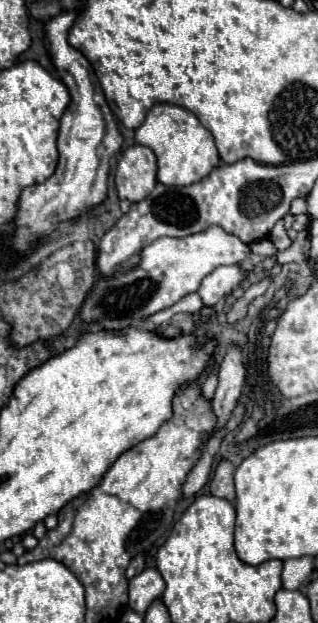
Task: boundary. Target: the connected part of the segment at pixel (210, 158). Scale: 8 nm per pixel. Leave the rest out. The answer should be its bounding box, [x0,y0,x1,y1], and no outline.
[135,104,219,186]

